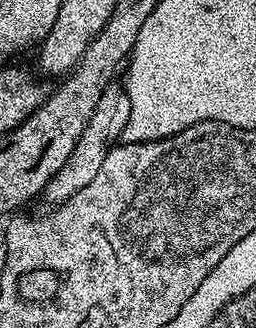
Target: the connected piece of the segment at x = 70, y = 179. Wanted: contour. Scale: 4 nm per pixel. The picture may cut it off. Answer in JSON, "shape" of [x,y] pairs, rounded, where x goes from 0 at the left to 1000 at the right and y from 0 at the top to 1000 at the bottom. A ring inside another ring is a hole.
{"shape":[[[461,253],[430,256],[406,290],[391,290],[391,314],[375,314],[375,338],[359,363],[344,363],[344,387],[328,387],[328,412],[313,412],[281,473],[266,473],[266,497],[250,497],[250,509],[234,509],[219,534],[203,534],[203,546],[176,570],[172,601],[195,610],[199,628],[246,625],[266,607],[281,607],[281,595],[344,570],[344,558],[359,558],[375,534],[391,534],[391,509],[406,509],[406,485],[422,485],[434,454],[465,439],[504,360],[508,305],[480,262]]]}

